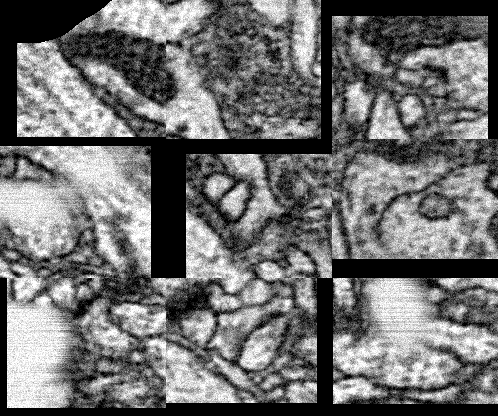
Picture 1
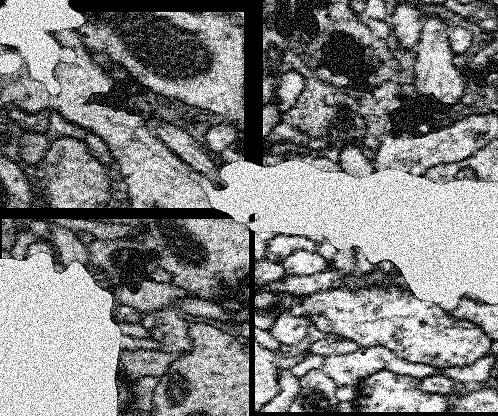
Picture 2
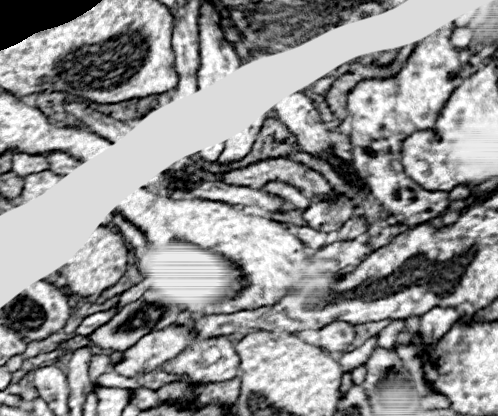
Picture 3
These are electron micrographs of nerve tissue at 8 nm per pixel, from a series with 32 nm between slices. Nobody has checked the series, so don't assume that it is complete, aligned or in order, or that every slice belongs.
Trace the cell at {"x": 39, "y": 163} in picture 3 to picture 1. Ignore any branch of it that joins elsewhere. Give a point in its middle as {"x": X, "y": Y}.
{"x": 25, "y": 172}

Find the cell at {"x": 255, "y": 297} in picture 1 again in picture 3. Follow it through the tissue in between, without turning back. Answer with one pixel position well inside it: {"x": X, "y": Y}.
{"x": 336, "y": 258}

